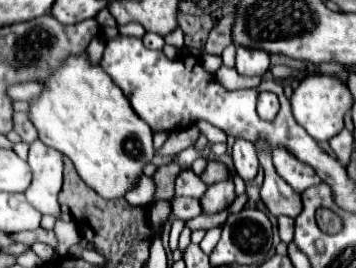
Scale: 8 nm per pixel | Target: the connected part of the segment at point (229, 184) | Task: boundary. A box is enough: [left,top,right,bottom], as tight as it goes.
[201,179,235,215]

